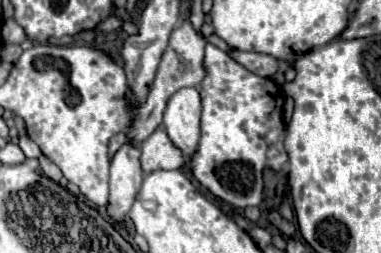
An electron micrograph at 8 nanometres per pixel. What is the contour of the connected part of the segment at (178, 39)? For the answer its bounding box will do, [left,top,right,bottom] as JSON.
[127,20,207,142]

